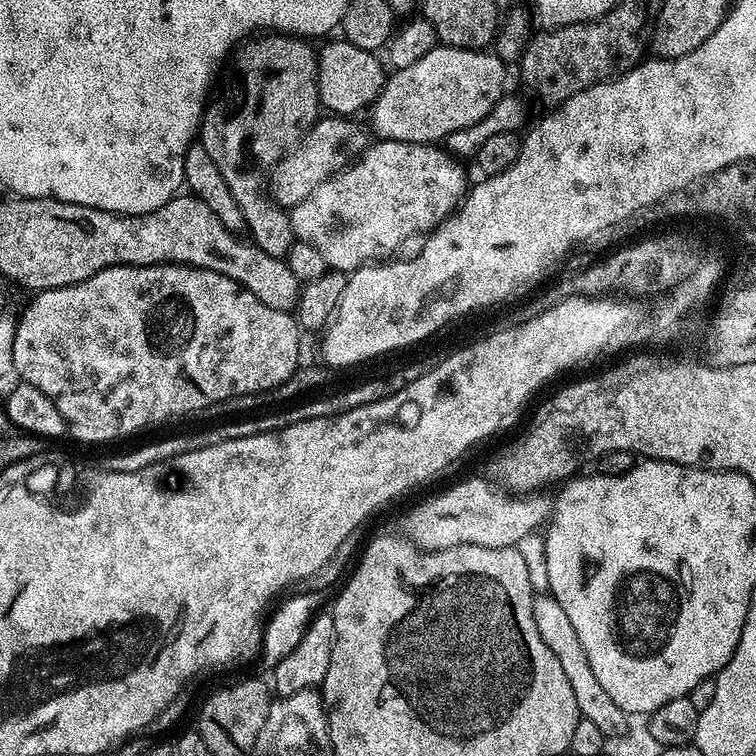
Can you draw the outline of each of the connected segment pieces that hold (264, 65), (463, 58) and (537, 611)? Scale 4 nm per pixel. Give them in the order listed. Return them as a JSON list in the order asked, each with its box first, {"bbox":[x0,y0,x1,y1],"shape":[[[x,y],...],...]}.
[{"bbox":[199,34,322,166],"shape":[[[260,34],[239,49],[237,80],[228,97],[213,103],[200,122],[199,143],[216,164],[271,166],[304,139],[322,112],[316,85],[317,53],[308,44],[307,39],[291,34]]]},{"bbox":[370,48,505,144],"shape":[[[432,48],[418,62],[397,68],[385,79],[384,87],[370,105],[372,128],[377,137],[415,144],[443,141],[458,130],[466,130],[490,112],[505,95],[505,61],[488,50]]]},{"bbox":[532,594,625,737],"shape":[[[540,594],[533,599],[532,613],[538,634],[541,635],[550,652],[561,663],[562,670],[565,671],[566,678],[569,679],[570,686],[573,687],[574,698],[577,699],[581,717],[594,723],[605,737],[614,734],[614,732],[620,732],[624,726],[622,715],[625,712],[611,701],[610,694],[599,685],[598,678],[595,677],[594,670],[590,667],[589,658],[586,657],[585,650],[582,649],[582,642],[578,640],[578,634],[575,633],[566,610],[551,595]]]}]

